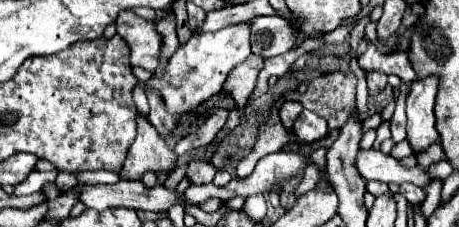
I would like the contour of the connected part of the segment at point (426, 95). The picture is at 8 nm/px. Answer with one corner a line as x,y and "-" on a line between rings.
434,75
426,79
414,79
410,83
410,93
406,99
406,115
408,115
406,129
414,153
438,141
438,131
434,127
434,99
438,83
440,81

